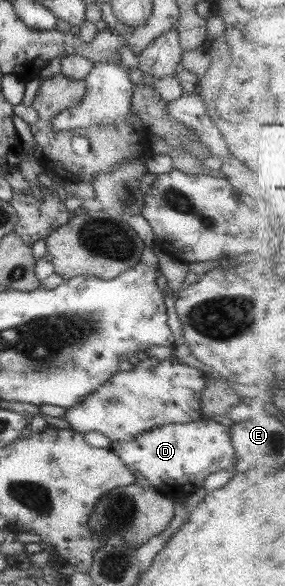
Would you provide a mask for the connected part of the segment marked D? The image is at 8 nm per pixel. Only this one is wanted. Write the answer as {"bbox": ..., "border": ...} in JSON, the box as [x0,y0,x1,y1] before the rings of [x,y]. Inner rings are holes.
{"bbox":[111,418,235,499],"border":[[[201,418],[185,424],[164,424],[142,432],[129,442],[111,441],[113,451],[133,473],[141,474],[162,494],[180,499],[201,487],[203,480],[224,468],[235,468],[230,427]]]}

